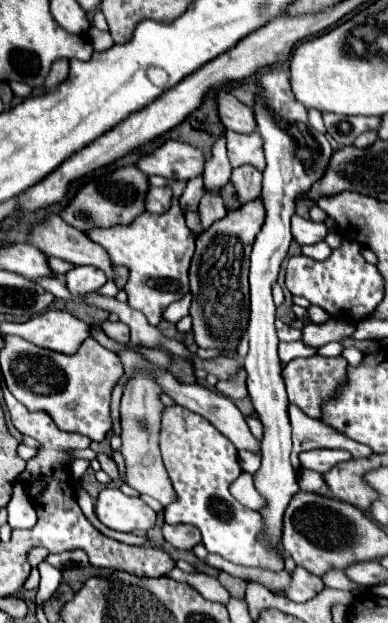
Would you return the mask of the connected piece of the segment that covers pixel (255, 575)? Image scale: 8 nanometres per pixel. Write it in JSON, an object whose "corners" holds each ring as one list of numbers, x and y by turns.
{"corners":[[204,543,198,545,200,551,196,553,198,559,202,559,204,563,216,567,216,569,224,569,226,573,230,573,232,577,244,579,244,581,254,581,264,585,268,591,272,593,284,593,284,597,288,597,294,603,304,603,308,599,312,599,318,591,324,589,324,583,320,577,308,573,304,567,294,567,294,571,268,571,268,569,252,569,252,567,242,567,242,565,234,565,230,561,226,561,220,555,208,553,208,549,204,547]]}

